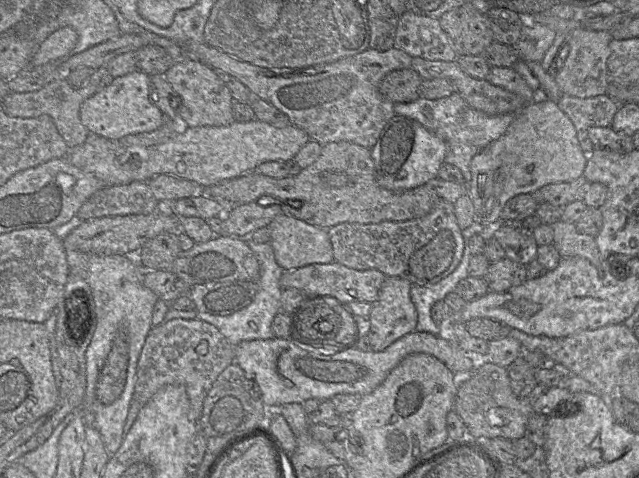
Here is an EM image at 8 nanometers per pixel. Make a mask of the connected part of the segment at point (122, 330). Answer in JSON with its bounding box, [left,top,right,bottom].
[66,250,158,454]

